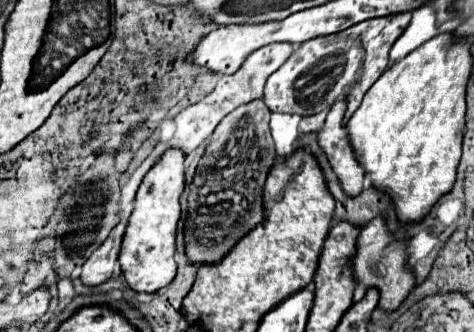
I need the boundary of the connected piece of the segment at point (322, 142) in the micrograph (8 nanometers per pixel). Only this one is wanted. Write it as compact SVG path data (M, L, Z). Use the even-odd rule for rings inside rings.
M337 98L337 102L331 106L325 126L319 132L319 146L327 154L329 164L333 166L343 190L349 196L355 196L363 190L363 176L365 170L361 162L355 156L355 150L349 142L347 130L343 126L343 116L347 110L347 100Z

